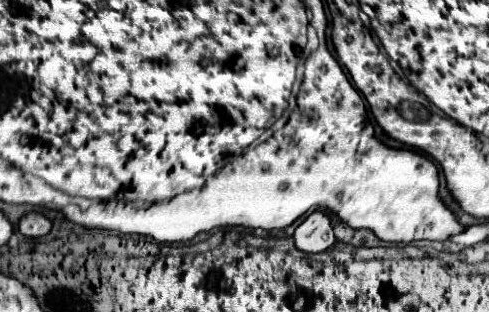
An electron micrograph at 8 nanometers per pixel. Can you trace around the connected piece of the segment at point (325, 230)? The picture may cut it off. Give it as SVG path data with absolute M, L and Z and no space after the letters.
M313 211L293 233L295 247L305 253L321 253L329 249L337 239L333 235L333 227L329 217L321 211Z

